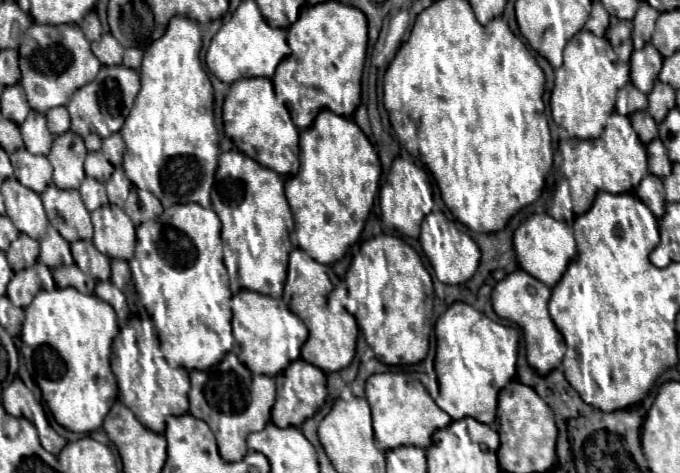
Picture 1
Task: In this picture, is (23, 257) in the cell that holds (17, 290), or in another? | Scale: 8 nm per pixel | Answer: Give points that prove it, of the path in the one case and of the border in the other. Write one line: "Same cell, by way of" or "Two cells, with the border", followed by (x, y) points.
Two cells, with the border (13, 272), (20, 272), (22, 271), (22, 269), (28, 269), (38, 262)

